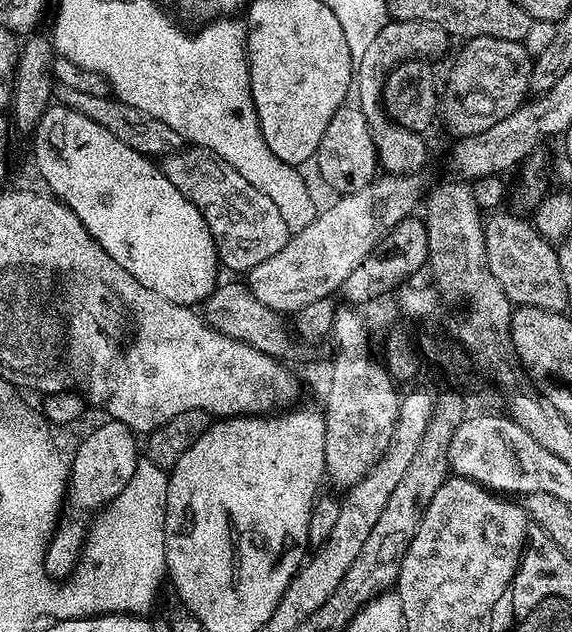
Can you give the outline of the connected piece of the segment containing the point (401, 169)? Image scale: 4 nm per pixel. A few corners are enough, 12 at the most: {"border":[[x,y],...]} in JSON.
{"border":[[388,21],[354,68],[358,106],[379,166],[411,175],[427,147],[420,132],[392,122],[376,96],[383,63],[427,57],[436,23]]}

